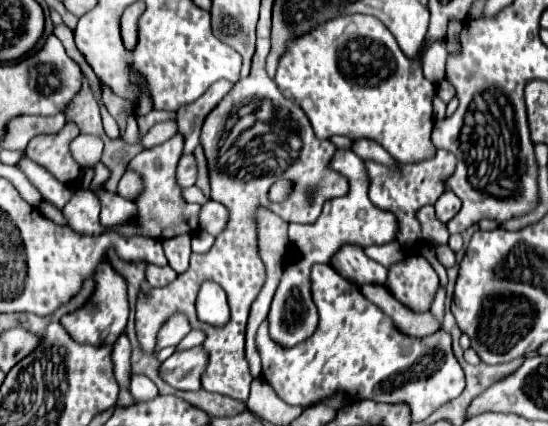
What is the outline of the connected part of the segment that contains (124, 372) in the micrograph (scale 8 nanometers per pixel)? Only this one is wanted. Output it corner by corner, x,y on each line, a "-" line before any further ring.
122,334
116,344
114,344
114,352
112,352
112,362
114,362
114,376
120,384
120,398
118,398
118,406
130,406
134,404
128,398
128,378
130,378
130,340
126,334

